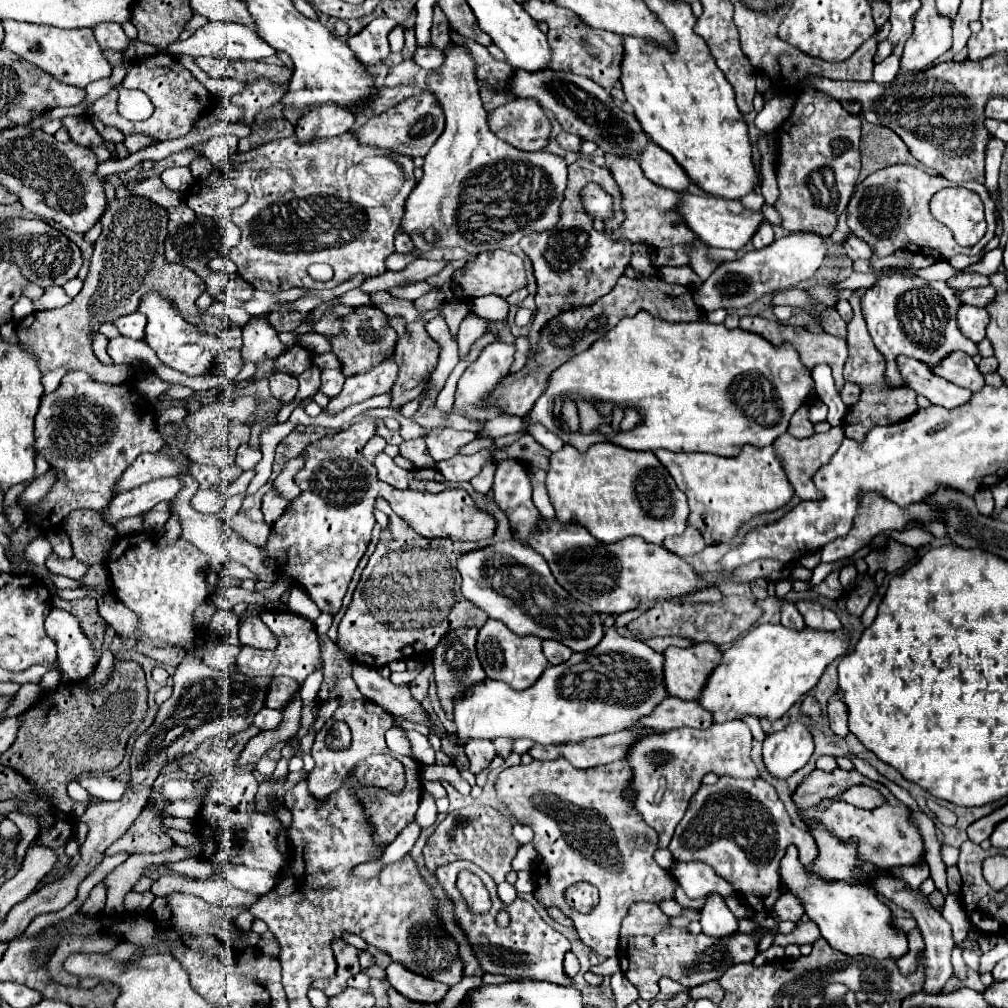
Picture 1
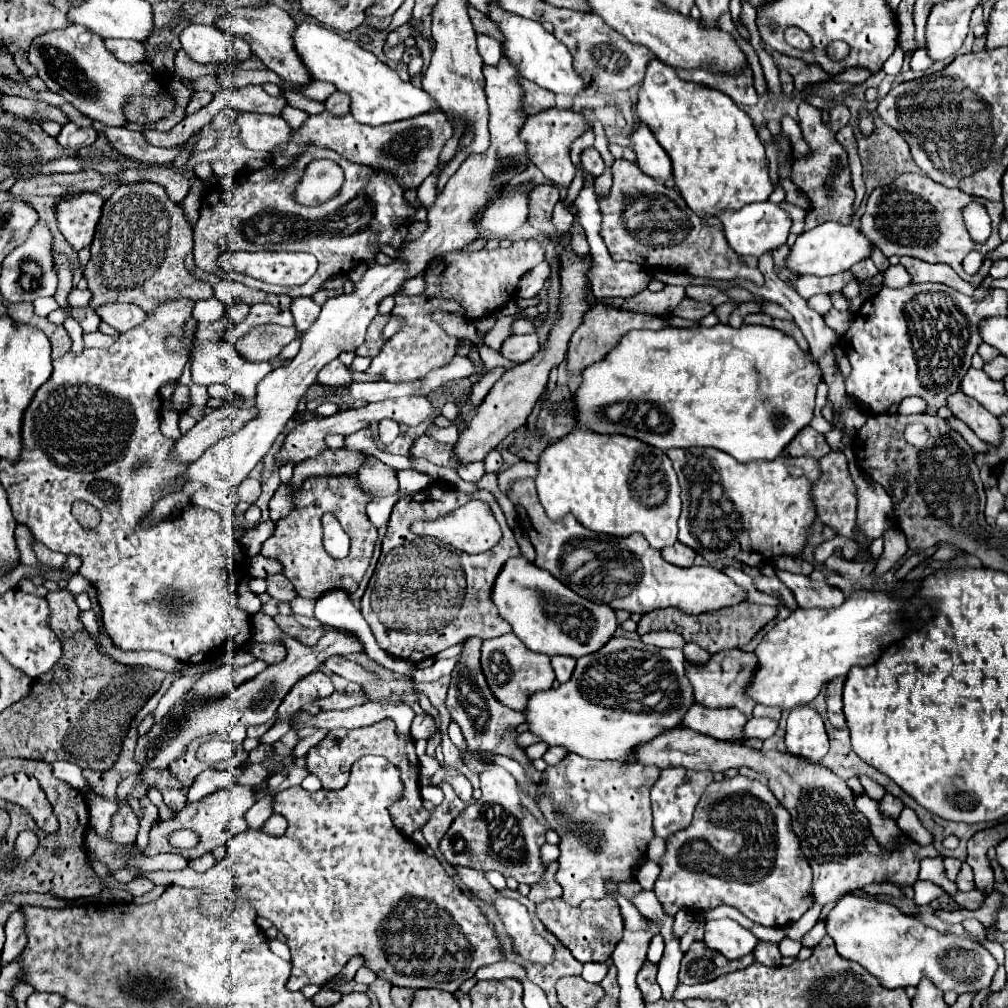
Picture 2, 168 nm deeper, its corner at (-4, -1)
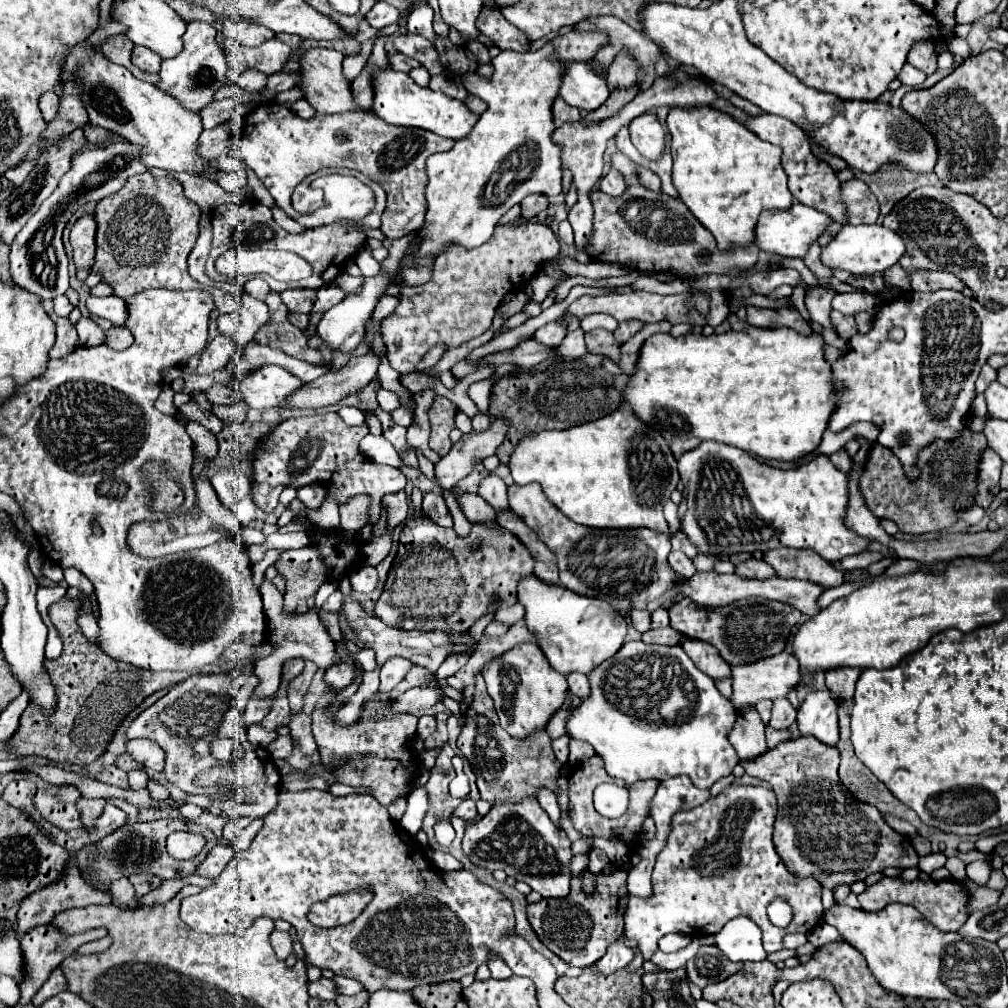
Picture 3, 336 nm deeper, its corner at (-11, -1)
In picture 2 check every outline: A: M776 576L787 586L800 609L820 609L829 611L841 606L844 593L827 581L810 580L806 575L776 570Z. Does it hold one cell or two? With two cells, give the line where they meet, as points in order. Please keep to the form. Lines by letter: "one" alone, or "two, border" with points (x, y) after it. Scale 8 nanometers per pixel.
A: one

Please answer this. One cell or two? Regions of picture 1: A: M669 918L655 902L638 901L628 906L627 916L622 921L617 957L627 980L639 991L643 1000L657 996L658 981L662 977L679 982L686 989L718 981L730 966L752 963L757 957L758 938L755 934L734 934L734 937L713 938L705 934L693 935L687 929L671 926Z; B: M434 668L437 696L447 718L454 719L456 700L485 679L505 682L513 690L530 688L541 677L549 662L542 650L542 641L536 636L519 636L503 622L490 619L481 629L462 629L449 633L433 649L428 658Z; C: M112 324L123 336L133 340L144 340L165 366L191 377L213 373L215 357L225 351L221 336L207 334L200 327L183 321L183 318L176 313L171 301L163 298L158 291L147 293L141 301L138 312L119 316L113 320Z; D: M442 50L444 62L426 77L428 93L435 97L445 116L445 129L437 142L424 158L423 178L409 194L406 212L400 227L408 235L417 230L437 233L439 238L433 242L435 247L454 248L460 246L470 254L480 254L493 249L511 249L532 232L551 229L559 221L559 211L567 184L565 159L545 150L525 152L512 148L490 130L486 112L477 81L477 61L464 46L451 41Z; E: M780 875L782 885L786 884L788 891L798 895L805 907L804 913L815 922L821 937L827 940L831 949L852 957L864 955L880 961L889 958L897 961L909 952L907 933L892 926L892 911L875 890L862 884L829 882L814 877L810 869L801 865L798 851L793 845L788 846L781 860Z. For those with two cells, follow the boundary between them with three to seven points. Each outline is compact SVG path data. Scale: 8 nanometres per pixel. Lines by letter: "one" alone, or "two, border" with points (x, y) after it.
A: one
B: two, border (478, 629), (475, 650), (486, 678)
C: two, border (139, 311), (146, 317), (147, 321), (143, 330), (144, 339)
D: one
E: one

